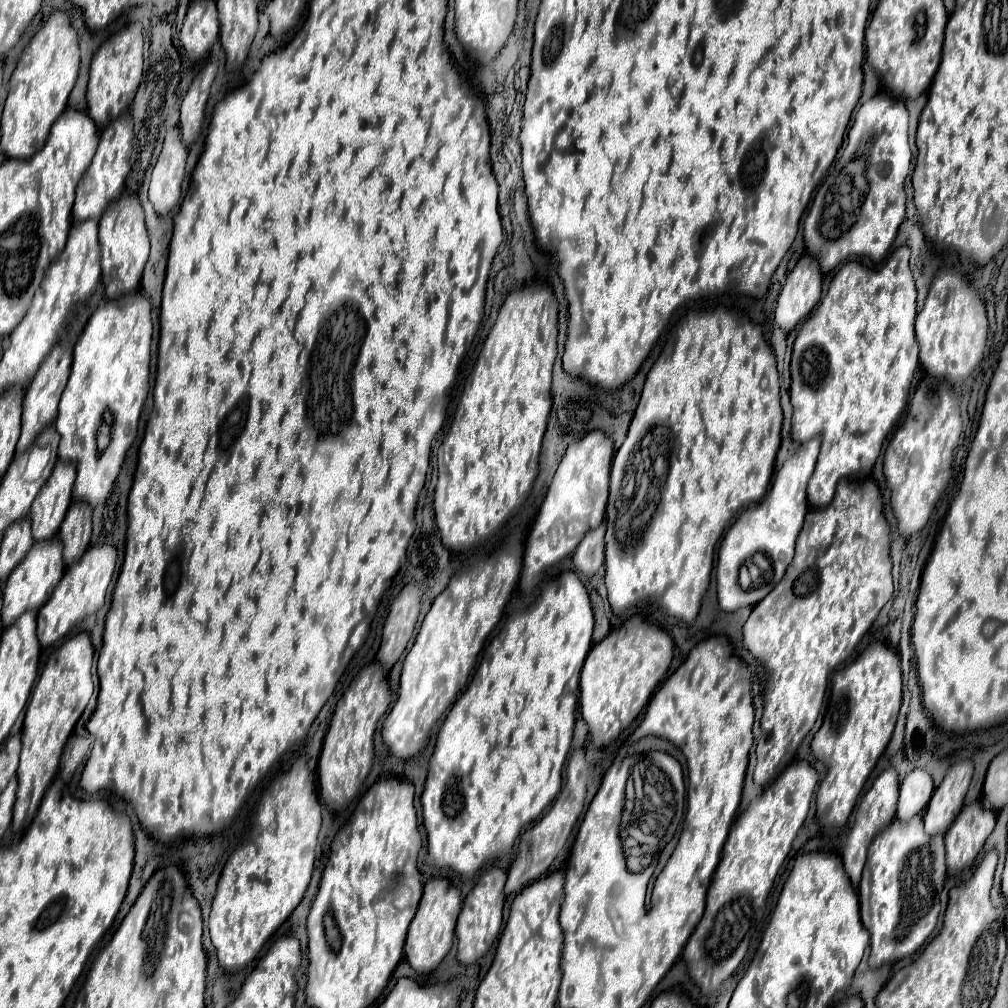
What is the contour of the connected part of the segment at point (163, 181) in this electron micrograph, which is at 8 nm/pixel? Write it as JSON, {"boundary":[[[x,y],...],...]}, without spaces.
{"boundary":[[[168,129],[162,153],[154,165],[150,179],[150,201],[158,215],[166,215],[180,201],[184,165],[188,147],[182,143],[180,129]]]}

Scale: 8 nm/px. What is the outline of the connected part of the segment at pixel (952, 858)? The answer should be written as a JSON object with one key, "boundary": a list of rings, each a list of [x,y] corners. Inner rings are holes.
{"boundary":[[[974,801],[960,811],[956,821],[952,823],[952,829],[948,829],[948,833],[944,835],[946,867],[950,875],[956,875],[974,865],[994,825],[996,813],[984,809],[980,801]]]}

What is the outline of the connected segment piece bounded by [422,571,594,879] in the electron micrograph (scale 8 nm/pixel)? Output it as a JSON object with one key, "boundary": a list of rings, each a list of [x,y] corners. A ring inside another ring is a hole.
{"boundary":[[[566,571],[566,573],[560,575],[560,579],[550,581],[542,587],[542,593],[540,593],[540,597],[536,599],[534,605],[530,605],[526,611],[510,615],[506,625],[502,627],[502,631],[486,647],[486,651],[482,655],[482,661],[480,661],[470,685],[466,687],[462,697],[452,705],[450,713],[446,715],[446,721],[438,731],[438,741],[436,741],[434,755],[430,759],[430,771],[428,771],[428,779],[426,779],[424,793],[422,793],[424,827],[426,827],[426,833],[428,833],[428,855],[426,855],[428,865],[450,867],[456,873],[468,873],[468,879],[474,879],[474,875],[477,875],[483,865],[490,859],[508,857],[512,853],[514,841],[518,839],[520,831],[528,823],[536,821],[544,813],[544,809],[552,803],[552,799],[560,791],[562,767],[564,767],[564,761],[568,757],[570,743],[572,743],[572,733],[574,733],[574,723],[576,723],[576,701],[578,701],[576,691],[578,691],[578,681],[580,681],[580,671],[582,671],[584,659],[586,659],[586,655],[590,651],[590,645],[592,645],[592,629],[594,629],[594,615],[592,615],[588,591],[586,591],[586,587],[582,585],[582,581],[578,579],[578,575],[574,571]]]}

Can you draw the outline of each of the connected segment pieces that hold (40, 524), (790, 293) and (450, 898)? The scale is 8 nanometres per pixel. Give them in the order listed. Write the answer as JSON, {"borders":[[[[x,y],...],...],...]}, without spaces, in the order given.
{"borders":[[[[58,461],[56,469],[36,495],[34,505],[30,509],[34,541],[44,541],[58,533],[58,527],[70,505],[74,479],[76,479],[76,467],[72,463]]],[[[804,255],[788,273],[788,281],[778,297],[776,323],[782,331],[792,331],[810,315],[822,295],[822,273],[816,257]]],[[[430,879],[424,885],[424,895],[420,899],[418,913],[410,923],[406,945],[404,945],[406,961],[412,965],[414,971],[432,973],[446,957],[446,953],[454,943],[454,927],[456,927],[460,909],[462,909],[460,891],[448,879]]]]}

